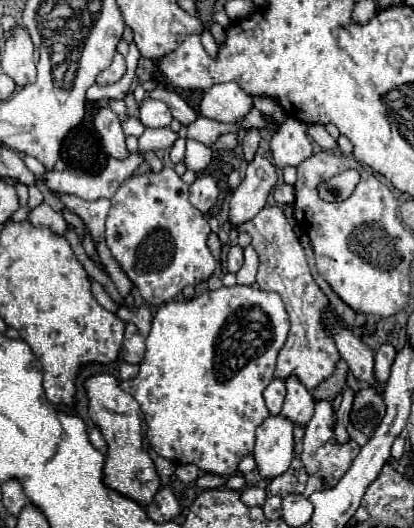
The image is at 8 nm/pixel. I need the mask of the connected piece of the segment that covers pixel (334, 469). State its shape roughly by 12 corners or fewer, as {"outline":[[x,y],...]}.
{"outline":[[315,402],[301,460],[311,476],[339,482],[359,444],[333,440],[331,402]]}

